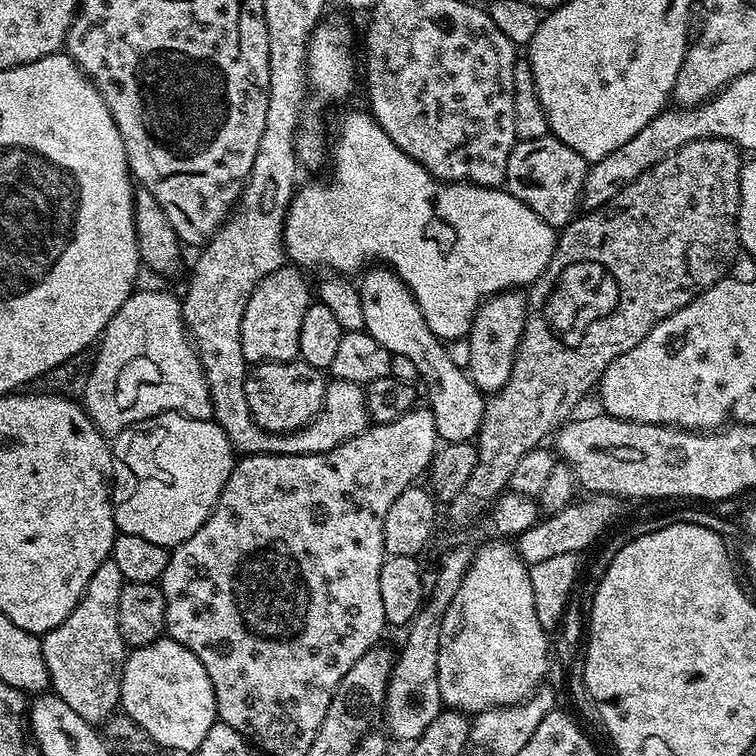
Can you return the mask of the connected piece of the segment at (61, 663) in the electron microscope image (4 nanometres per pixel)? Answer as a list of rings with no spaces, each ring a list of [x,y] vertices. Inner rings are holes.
[[[111,558],[94,570],[94,578],[74,611],[54,630],[43,633],[42,654],[46,658],[50,688],[86,723],[103,725],[120,708],[120,683],[124,673],[126,645],[120,633],[118,602],[126,581]]]

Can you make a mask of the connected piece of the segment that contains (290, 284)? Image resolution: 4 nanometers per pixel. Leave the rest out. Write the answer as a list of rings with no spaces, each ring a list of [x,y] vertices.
[[[285,266],[274,270],[254,290],[250,302],[246,306],[246,314],[242,314],[242,354],[249,365],[269,364],[270,362],[286,362],[299,357],[298,334],[302,334],[302,318],[306,318],[306,310],[310,303],[308,284],[304,281],[305,273],[295,266]]]

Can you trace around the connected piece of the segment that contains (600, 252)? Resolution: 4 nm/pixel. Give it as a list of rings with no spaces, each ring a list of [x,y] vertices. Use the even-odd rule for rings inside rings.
[[[706,137],[705,140],[690,141],[678,149],[677,152],[669,154],[664,160],[658,162],[653,168],[646,170],[636,181],[630,182],[612,201],[606,202],[605,205],[598,209],[585,211],[583,214],[577,215],[572,223],[564,225],[559,233],[554,254],[550,258],[550,266],[546,266],[546,270],[527,289],[528,317],[526,318],[526,326],[520,339],[520,345],[516,351],[514,370],[510,370],[510,378],[506,382],[506,386],[502,386],[500,392],[491,393],[484,405],[484,417],[480,423],[480,431],[474,437],[476,453],[478,454],[478,462],[474,466],[474,474],[470,474],[470,479],[467,480],[466,486],[462,486],[462,490],[458,493],[458,498],[454,498],[446,506],[446,512],[448,512],[449,518],[452,519],[454,527],[464,528],[467,524],[474,523],[479,518],[480,511],[484,507],[485,511],[508,488],[510,474],[514,474],[514,466],[518,466],[519,460],[522,459],[522,454],[526,454],[531,448],[541,447],[547,441],[544,439],[548,435],[549,439],[575,413],[572,411],[579,406],[580,399],[591,388],[593,391],[599,385],[600,377],[603,376],[605,370],[618,357],[626,354],[626,350],[638,348],[646,338],[646,334],[650,334],[650,330],[655,324],[662,323],[670,314],[674,314],[679,308],[689,304],[695,296],[701,296],[707,288],[714,286],[719,280],[723,280],[729,275],[728,267],[731,266],[736,252],[739,253],[741,251],[740,235],[736,225],[736,215],[740,205],[740,166],[742,163],[740,155],[742,155],[741,149],[729,140]],[[616,287],[618,287],[618,292],[632,292],[632,296],[636,296],[636,300],[640,300],[640,324],[623,324],[619,318],[592,320],[596,316],[594,309],[579,308],[576,305],[579,300],[584,300],[587,296],[600,296],[607,288],[615,289]]]

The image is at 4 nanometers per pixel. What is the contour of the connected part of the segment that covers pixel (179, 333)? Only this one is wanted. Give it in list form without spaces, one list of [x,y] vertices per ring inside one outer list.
[[[133,291],[126,302],[122,302],[118,314],[110,318],[95,349],[96,361],[92,368],[90,364],[90,371],[84,381],[82,407],[96,427],[105,434],[119,434],[125,428],[141,424],[152,416],[161,416],[164,412],[183,412],[186,416],[204,418],[212,410],[204,367],[200,365],[200,358],[196,354],[188,329],[184,326],[181,297],[171,296],[168,292],[140,291]]]

